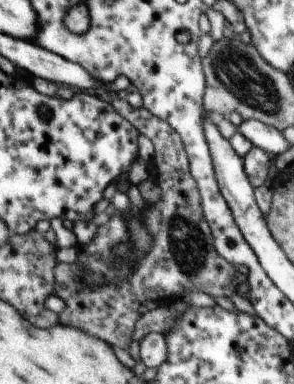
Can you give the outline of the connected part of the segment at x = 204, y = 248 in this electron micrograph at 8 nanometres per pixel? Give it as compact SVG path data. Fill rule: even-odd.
M113 99L111 107L153 147L152 160L157 168L157 186L161 188L161 197L155 204L146 204L144 211L147 215L142 213L145 216L144 223L153 237L152 249L141 255L132 278L121 281L113 279L113 283L109 283L107 287L97 289L87 289L87 285L81 283L81 265L57 262L53 270L53 275L56 275L53 295L64 303L63 311L57 313L58 323L103 339L105 343L112 345L121 363L132 368L136 362L127 353L127 347L131 341L131 329L135 327L137 317L143 313L141 305L171 295L175 299L183 299L185 292L202 292L212 298L228 298L236 293L238 285L235 267L216 251L200 207L199 189L188 171L187 153L175 129L143 107L132 109L124 100Z

